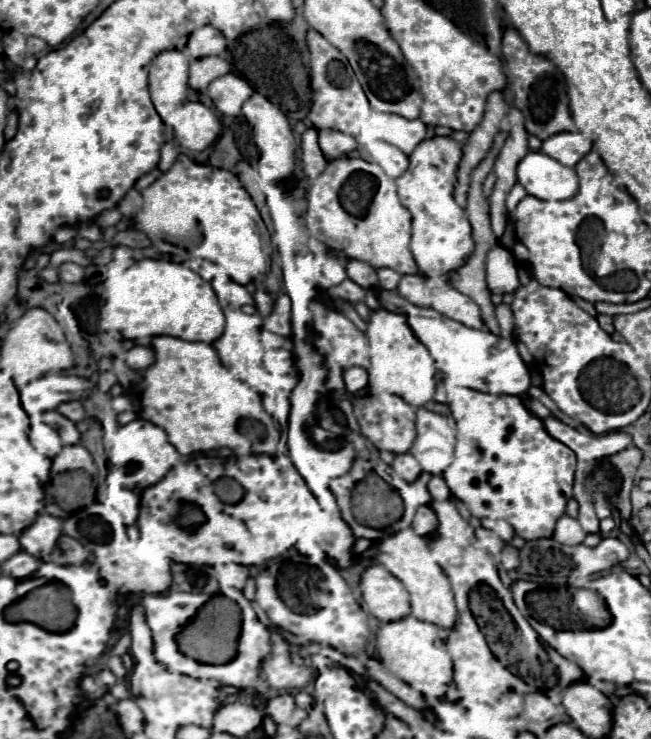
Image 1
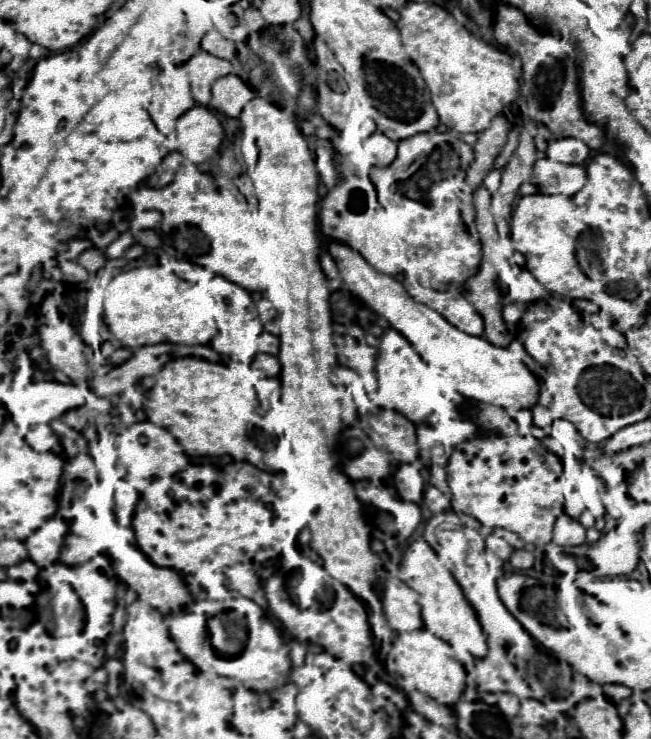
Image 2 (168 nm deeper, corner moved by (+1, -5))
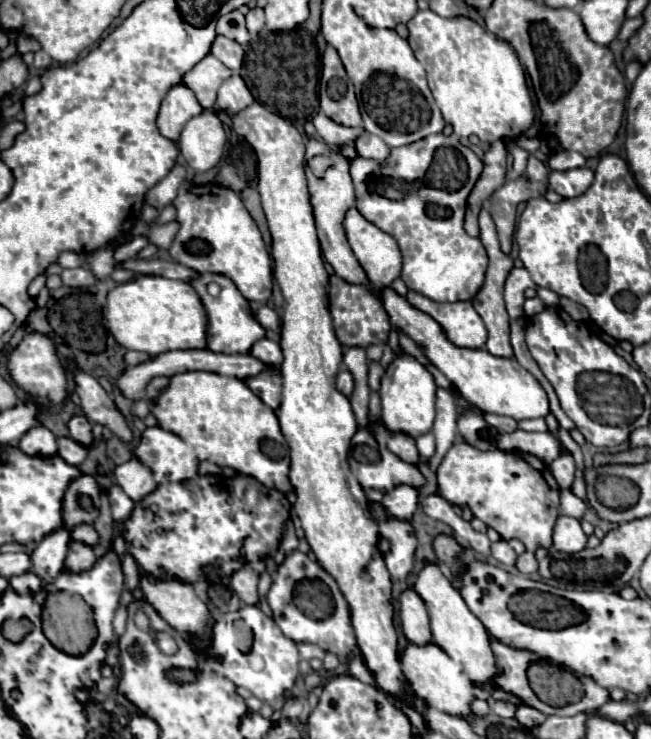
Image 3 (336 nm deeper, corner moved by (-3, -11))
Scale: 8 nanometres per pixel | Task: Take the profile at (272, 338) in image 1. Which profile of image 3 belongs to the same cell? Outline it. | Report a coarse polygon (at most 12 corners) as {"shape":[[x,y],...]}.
{"shape":[[267,339],[251,347],[251,355],[269,367],[283,363],[279,343]]}

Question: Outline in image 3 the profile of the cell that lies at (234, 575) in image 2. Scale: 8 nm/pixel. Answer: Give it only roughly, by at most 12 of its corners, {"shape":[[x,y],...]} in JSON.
{"shape":[[249,565],[233,573],[231,589],[245,605],[257,605],[259,575]]}

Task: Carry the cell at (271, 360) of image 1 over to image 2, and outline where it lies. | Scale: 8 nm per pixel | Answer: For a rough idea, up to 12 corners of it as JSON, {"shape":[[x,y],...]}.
{"shape":[[259,353],[259,365],[269,377],[281,375],[281,361],[275,355]]}

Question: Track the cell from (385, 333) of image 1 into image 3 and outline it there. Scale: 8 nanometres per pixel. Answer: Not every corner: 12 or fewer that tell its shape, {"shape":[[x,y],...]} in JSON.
{"shape":[[397,353],[381,379],[381,421],[419,437],[433,427],[437,385]]}

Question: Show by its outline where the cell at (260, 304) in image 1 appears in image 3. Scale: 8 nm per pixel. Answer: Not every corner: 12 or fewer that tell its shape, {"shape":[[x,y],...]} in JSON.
{"shape":[[261,305],[257,311],[257,321],[265,329],[279,329],[279,315]]}

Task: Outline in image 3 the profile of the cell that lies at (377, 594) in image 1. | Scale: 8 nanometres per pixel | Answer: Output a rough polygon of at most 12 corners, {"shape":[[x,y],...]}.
{"shape":[[413,589],[401,593],[401,629],[411,643],[433,639],[425,603]]}

